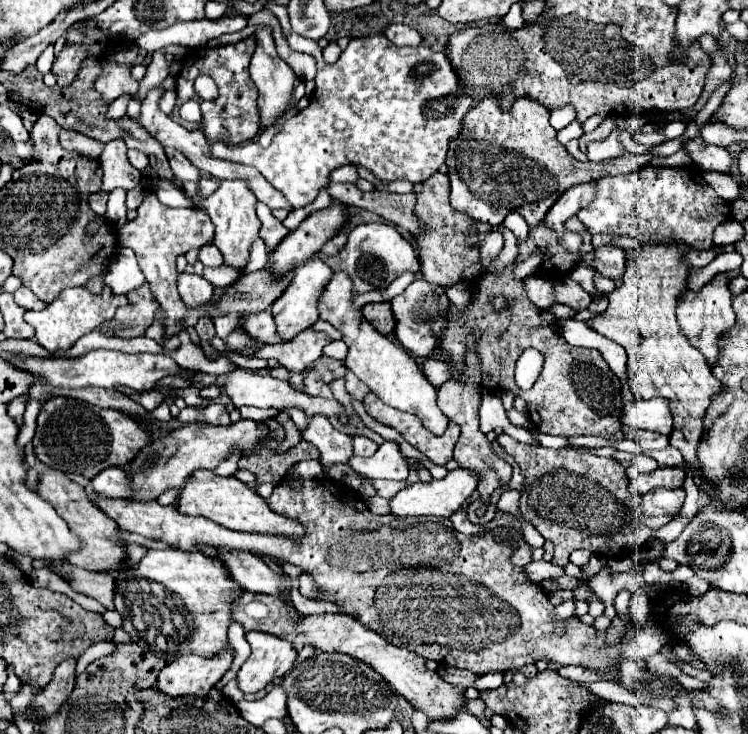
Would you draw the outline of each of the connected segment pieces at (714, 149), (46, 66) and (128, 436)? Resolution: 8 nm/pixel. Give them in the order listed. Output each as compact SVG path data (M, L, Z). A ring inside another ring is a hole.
M692 137L686 139L682 143L682 147L686 149L686 153L692 157L692 161L704 169L710 171L722 171L728 173L730 165L732 165L732 155L728 149L718 147L718 145L710 145L706 143L702 137Z
M54 43L50 44L44 52L40 55L36 62L36 67L43 75L50 72L53 62L55 59L54 55Z
M50 397L42 403L32 445L36 457L48 467L66 475L78 473L86 479L94 479L108 467L130 463L138 451L150 445L150 433L138 421L130 419L130 415L122 415L122 411L94 407L68 397Z

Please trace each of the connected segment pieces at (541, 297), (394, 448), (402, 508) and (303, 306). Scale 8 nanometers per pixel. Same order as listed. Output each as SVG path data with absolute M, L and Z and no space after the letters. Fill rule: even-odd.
M532 273L524 281L528 299L538 307L538 309L550 309L554 305L554 291L552 291L552 281L544 275Z
M384 441L372 457L350 459L350 467L368 479L408 479L406 459L400 455L398 445L392 441Z
M454 469L448 471L446 477L442 479L432 479L430 483L418 481L416 485L398 491L394 499L390 499L390 515L396 517L408 517L408 515L434 515L434 517L450 517L454 511L460 509L460 505L476 491L480 481L480 475L468 469Z
M308 259L302 267L294 269L294 279L288 287L286 293L282 293L274 303L272 303L272 317L276 323L276 331L282 337L282 343L292 341L298 333L302 333L304 329L308 329L310 325L314 325L314 321L318 319L318 299L322 295L322 287L330 281L332 271L330 267L326 267L326 263L322 263L320 259Z

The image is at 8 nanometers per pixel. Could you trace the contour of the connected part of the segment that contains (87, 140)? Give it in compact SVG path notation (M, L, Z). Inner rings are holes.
M62 127L58 139L60 139L64 149L68 149L68 151L72 151L76 155L82 155L86 159L96 159L98 161L102 151L104 151L104 143L100 143L100 141L96 141L92 137L86 137L86 135L82 135L82 133L74 131L74 129Z

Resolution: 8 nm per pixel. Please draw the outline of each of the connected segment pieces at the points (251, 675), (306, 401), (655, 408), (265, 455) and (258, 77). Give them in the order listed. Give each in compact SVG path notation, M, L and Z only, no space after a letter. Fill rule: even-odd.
M248 631L246 641L252 647L252 655L246 659L236 677L238 689L244 693L258 693L294 667L296 649L290 641L260 631Z
M234 367L232 371L226 373L226 383L224 383L224 391L226 395L230 397L230 401L236 405L236 407L242 407L242 405L254 405L254 407L262 407L262 409L268 409L268 407L276 407L276 409L286 409L286 407L298 407L302 409L306 415L314 415L314 413L324 413L326 417L334 415L338 417L338 411L342 409L342 405L336 401L336 399L318 399L318 397L310 397L306 393L300 393L300 391L294 391L286 381L282 379L276 379L272 375L258 375L258 373L252 373L248 369L242 369L242 367Z
M666 399L632 401L628 403L622 421L632 429L646 429L662 435L670 435L672 431L672 415Z
M300 441L284 455L274 455L270 449L262 449L256 455L252 453L248 457L242 457L240 469L248 469L256 477L256 485L262 485L262 483L278 485L286 477L286 471L292 463L308 457L308 449L310 447L306 441Z
M268 27L268 29L260 29L254 37L258 39L258 47L256 47L256 53L254 53L252 63L250 63L250 75L252 75L252 81L254 81L256 87L258 87L258 115L260 115L260 127L266 129L266 127L276 125L278 119L284 117L284 113L292 107L292 89L294 89L296 75L294 75L294 71L286 65L286 61L282 61L282 59L278 57L270 27Z

